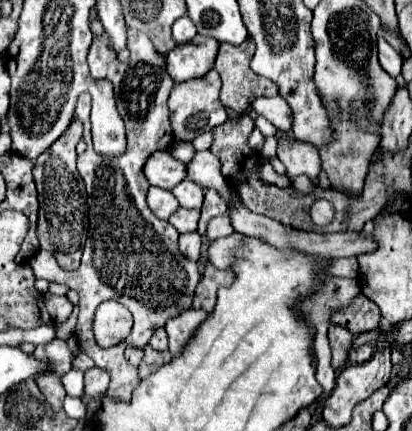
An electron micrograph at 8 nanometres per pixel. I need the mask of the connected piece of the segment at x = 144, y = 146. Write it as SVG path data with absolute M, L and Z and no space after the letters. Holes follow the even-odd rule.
M128 29L128 49L130 61L120 63L116 53L108 47L108 37L102 33L100 39L94 39L88 55L90 75L94 79L108 79L114 85L118 109L126 123L128 135L128 149L118 159L106 159L94 153L92 137L90 137L90 95L82 93L76 103L74 117L84 125L84 141L88 149L78 155L78 173L84 179L86 193L88 193L88 239L82 255L82 263L76 271L58 271L58 263L52 253L38 251L30 267L34 269L36 279L46 279L54 283L64 283L70 289L78 291L80 295L80 313L76 325L76 339L80 351L94 359L96 367L108 371L110 397L130 403L132 391L140 383L138 367L130 365L126 359L128 347L144 347L148 345L150 337L156 329L164 327L168 319L188 311L192 307L194 289L200 281L200 267L196 261L186 259L178 251L178 231L168 223L158 219L146 205L146 191L150 187L148 179L144 177L144 163L146 159L158 151L166 149L170 135L168 135L168 107L166 99L174 87L174 81L166 73L164 55L160 55L152 41L138 33L136 29ZM114 299L130 309L134 317L132 335L112 349L94 347L92 337L92 315L102 301Z

